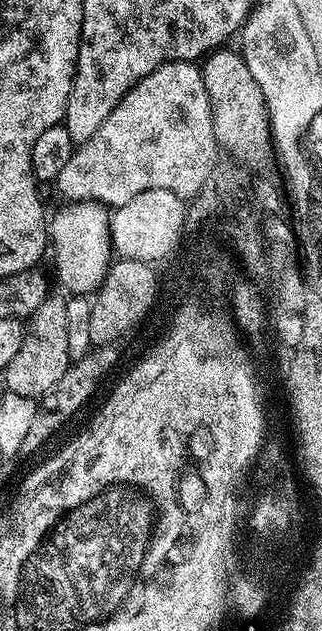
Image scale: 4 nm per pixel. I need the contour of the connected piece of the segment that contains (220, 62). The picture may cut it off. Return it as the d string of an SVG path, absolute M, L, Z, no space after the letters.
M219 47L201 62L200 68L212 107L214 134L219 146L225 152L227 149L234 153L234 157L238 159L246 153L254 153L254 149L266 149L266 144L272 141L269 112L260 86L252 79L241 52L234 50L233 53L230 47Z

